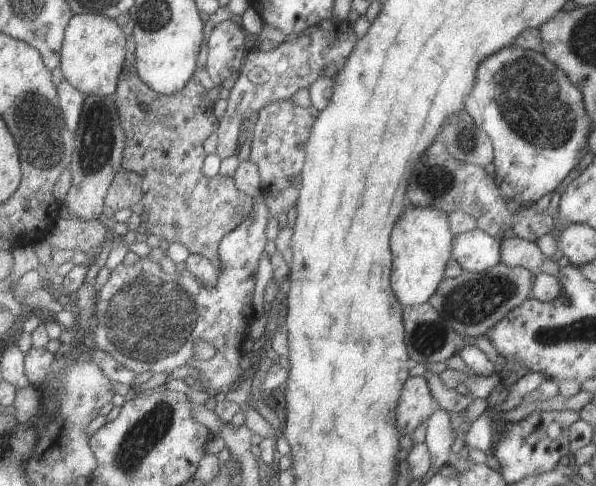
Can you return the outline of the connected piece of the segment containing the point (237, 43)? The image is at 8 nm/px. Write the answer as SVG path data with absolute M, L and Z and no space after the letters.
M237 18L217 24L208 41L207 71L219 88L231 91L237 84L239 71L247 55L245 33L239 27Z

